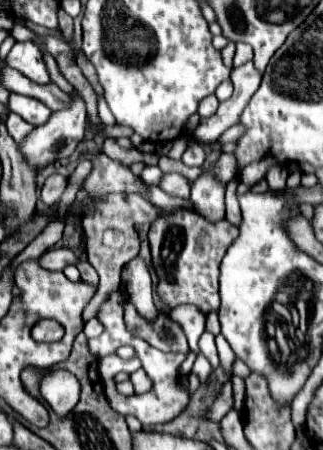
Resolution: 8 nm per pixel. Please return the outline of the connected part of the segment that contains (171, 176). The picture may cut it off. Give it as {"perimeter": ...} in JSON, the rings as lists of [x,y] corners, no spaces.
{"perimeter":[[[169,172],[169,174],[163,174],[161,182],[159,182],[159,188],[169,194],[169,196],[175,196],[175,198],[189,198],[189,180],[177,172]]]}

